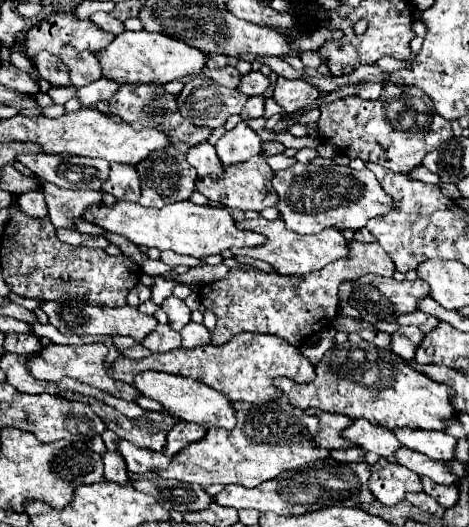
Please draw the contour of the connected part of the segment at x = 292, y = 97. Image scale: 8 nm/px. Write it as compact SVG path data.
M278 77L276 89L274 89L274 101L282 105L286 113L294 113L298 109L310 107L318 99L318 95L320 91L314 85L300 81L300 79L290 81L290 79Z

